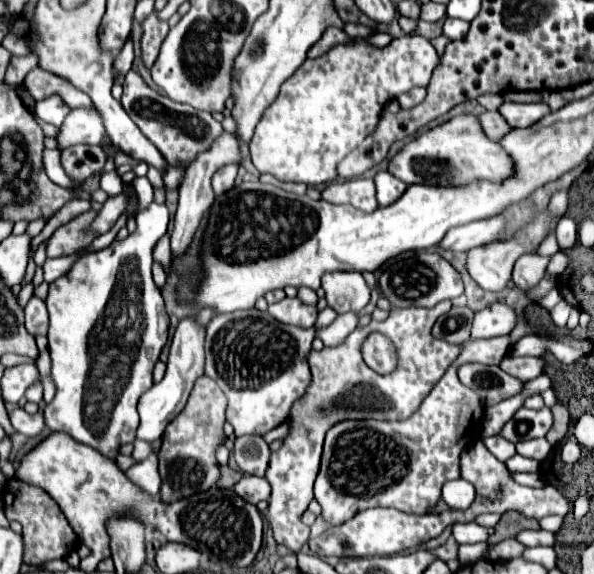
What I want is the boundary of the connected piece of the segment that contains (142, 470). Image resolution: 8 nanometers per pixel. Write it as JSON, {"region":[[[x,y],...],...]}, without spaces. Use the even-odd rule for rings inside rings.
{"region":[[[162,439],[152,443],[152,451],[144,461],[134,463],[126,475],[140,485],[144,491],[148,491],[150,495],[156,495],[160,491],[160,475],[158,475],[158,451],[160,451],[160,443]]]}

